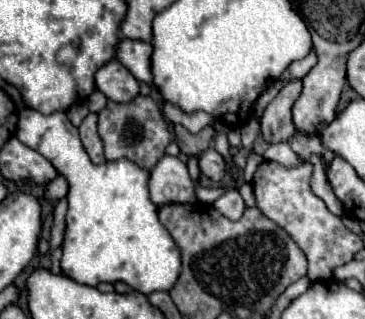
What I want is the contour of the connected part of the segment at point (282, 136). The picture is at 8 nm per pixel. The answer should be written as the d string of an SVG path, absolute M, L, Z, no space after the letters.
M301 80L287 82L281 92L267 104L261 116L261 136L265 142L289 142L291 136L297 132L291 108L301 92Z

